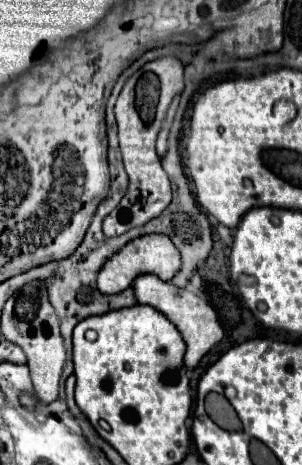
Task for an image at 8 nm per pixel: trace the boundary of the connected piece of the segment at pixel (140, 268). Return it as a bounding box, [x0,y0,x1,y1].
[98,234,180,294]

